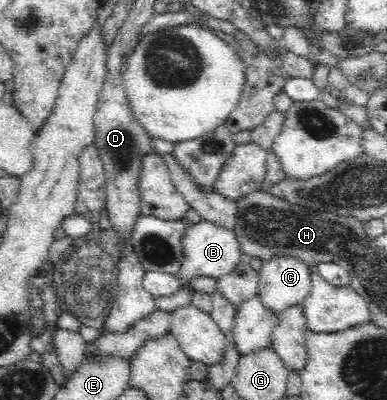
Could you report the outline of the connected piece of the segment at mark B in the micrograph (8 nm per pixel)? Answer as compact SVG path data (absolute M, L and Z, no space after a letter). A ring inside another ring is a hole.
M201 220L199 223L189 224L182 242L185 259L180 272L176 275L184 283L190 276L210 276L217 279L219 276L232 272L241 262L240 258L244 254L241 241L236 237L234 229L214 222Z

